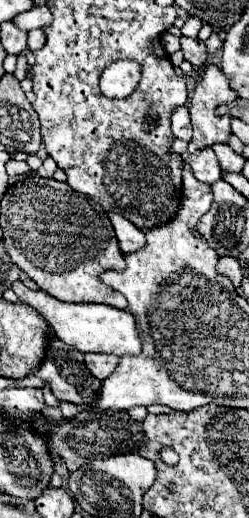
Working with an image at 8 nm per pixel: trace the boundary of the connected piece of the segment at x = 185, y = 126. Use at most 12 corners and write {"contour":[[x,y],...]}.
{"contour":[[180,106],[172,112],[172,132],[190,142],[190,110]]}

